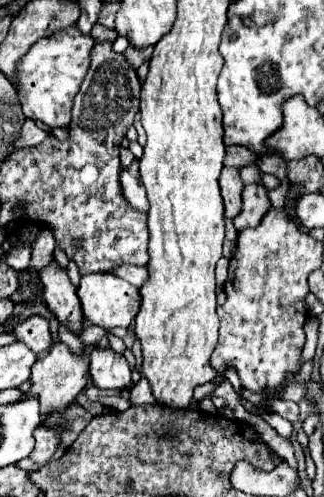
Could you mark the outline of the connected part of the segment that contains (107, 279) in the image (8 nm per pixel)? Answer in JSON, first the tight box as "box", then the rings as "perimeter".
{"box":[78,273,140,329],"perimeter":[[[92,273],[84,275],[80,279],[78,287],[78,297],[82,303],[84,317],[92,321],[94,325],[100,325],[104,329],[114,329],[114,327],[130,327],[138,309],[140,309],[140,291],[132,287],[128,281],[112,275],[112,273]]]}

